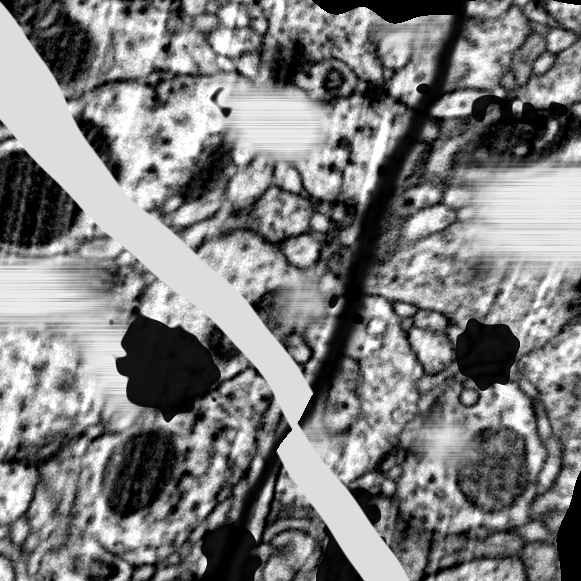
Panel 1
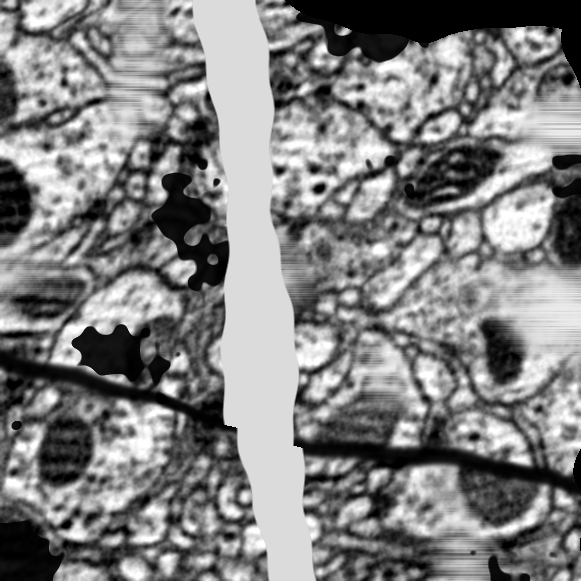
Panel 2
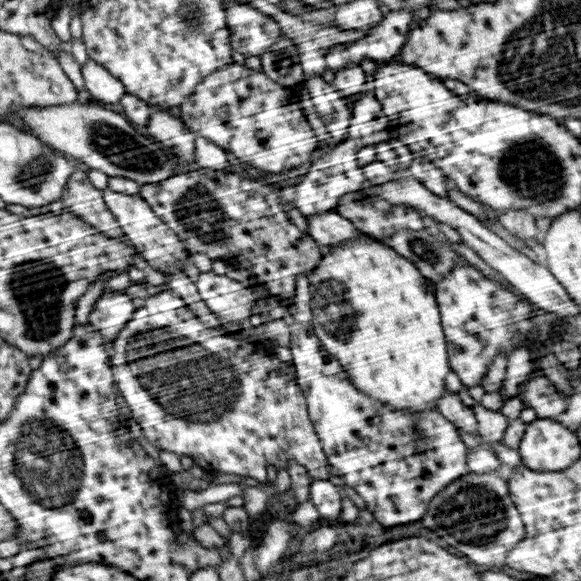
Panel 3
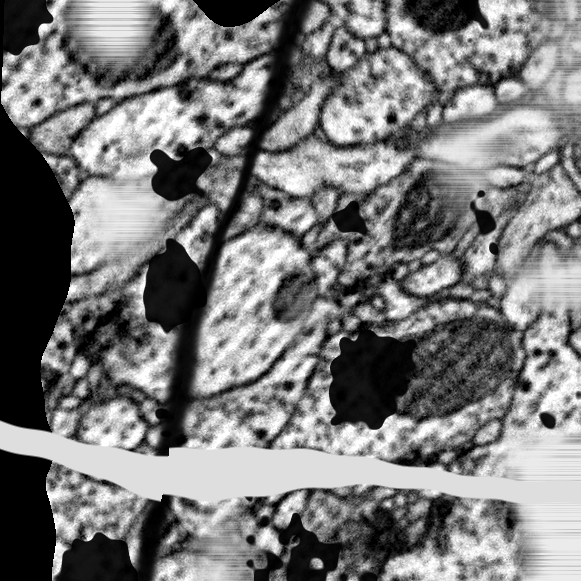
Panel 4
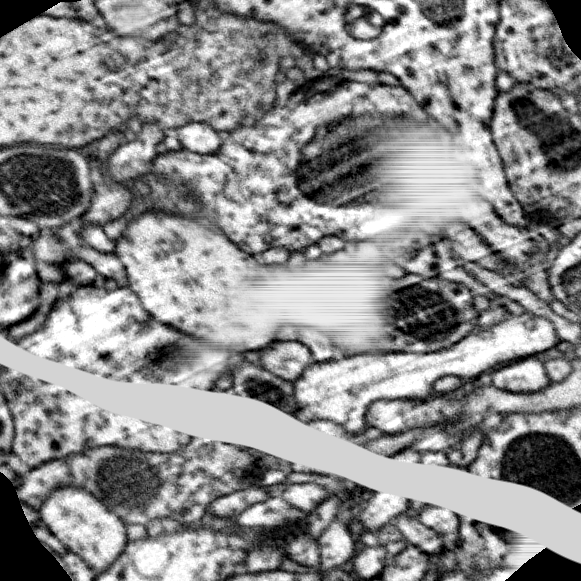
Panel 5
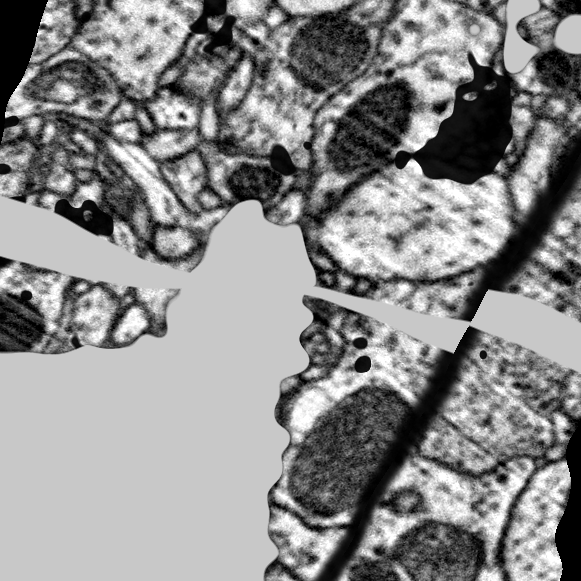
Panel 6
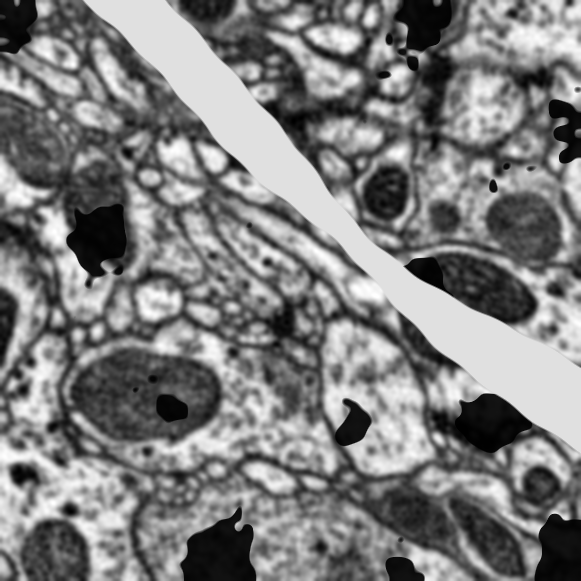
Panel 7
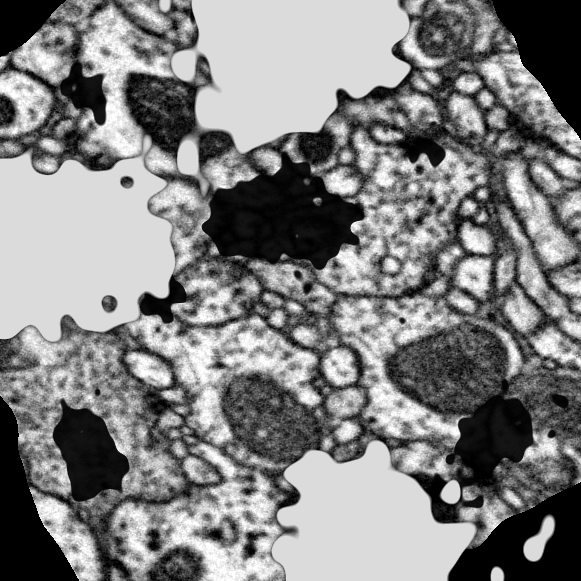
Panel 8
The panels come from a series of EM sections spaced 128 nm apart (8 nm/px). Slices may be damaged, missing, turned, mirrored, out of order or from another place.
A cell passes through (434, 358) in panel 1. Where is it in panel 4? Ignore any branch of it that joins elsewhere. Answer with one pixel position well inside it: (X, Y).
(521, 304)

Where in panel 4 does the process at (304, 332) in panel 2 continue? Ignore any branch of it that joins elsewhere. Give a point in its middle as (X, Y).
(446, 270)

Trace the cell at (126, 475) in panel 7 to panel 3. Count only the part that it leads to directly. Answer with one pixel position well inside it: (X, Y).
(64, 465)

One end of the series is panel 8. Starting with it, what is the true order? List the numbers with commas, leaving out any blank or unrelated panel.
8, 7, 6, 5, 4, 3, 2, 1

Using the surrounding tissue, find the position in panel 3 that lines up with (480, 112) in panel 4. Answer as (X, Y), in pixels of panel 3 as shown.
(155, 123)

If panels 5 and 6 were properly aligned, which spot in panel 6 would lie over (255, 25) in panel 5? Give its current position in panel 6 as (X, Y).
(486, 442)

